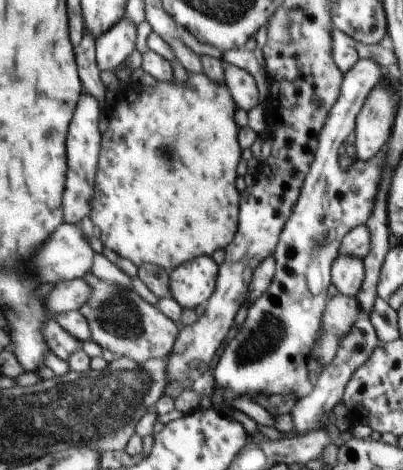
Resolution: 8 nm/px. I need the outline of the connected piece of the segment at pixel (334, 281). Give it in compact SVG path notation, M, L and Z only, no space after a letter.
M339 254L331 265L331 284L342 295L355 296L363 280L363 273L362 259Z

